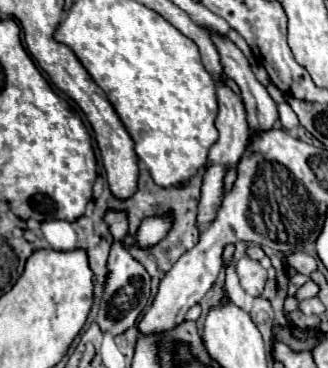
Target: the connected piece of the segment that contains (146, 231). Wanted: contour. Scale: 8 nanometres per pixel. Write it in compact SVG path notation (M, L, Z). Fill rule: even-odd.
M150 217L144 219L138 229L138 243L142 247L156 245L170 229L170 217Z

